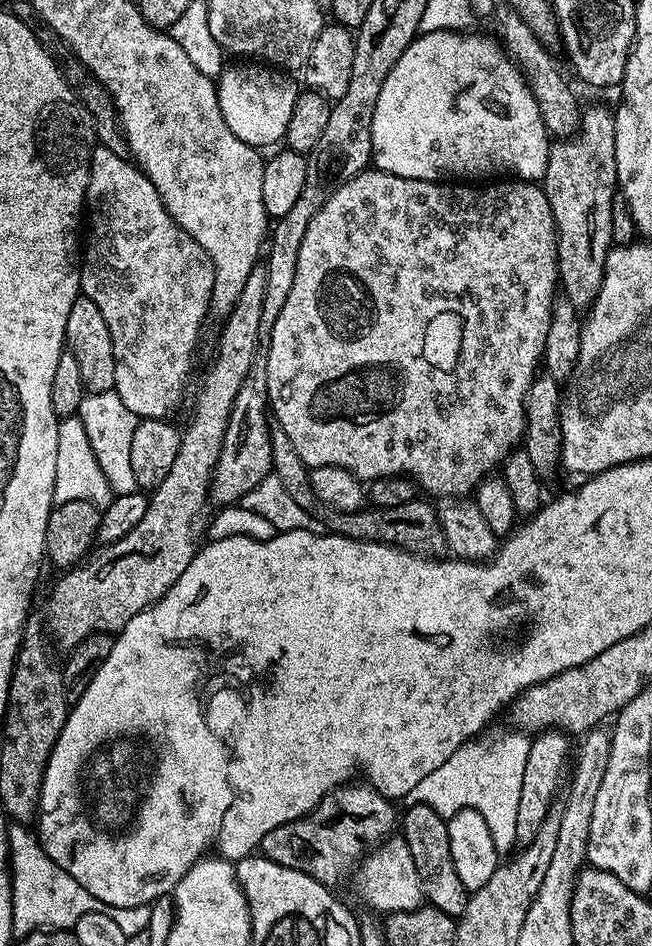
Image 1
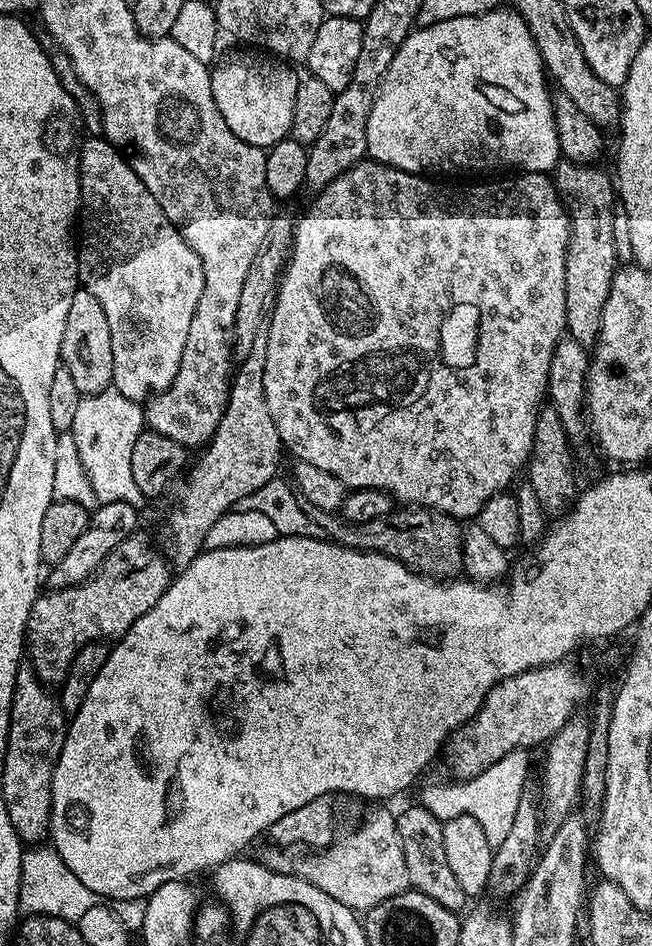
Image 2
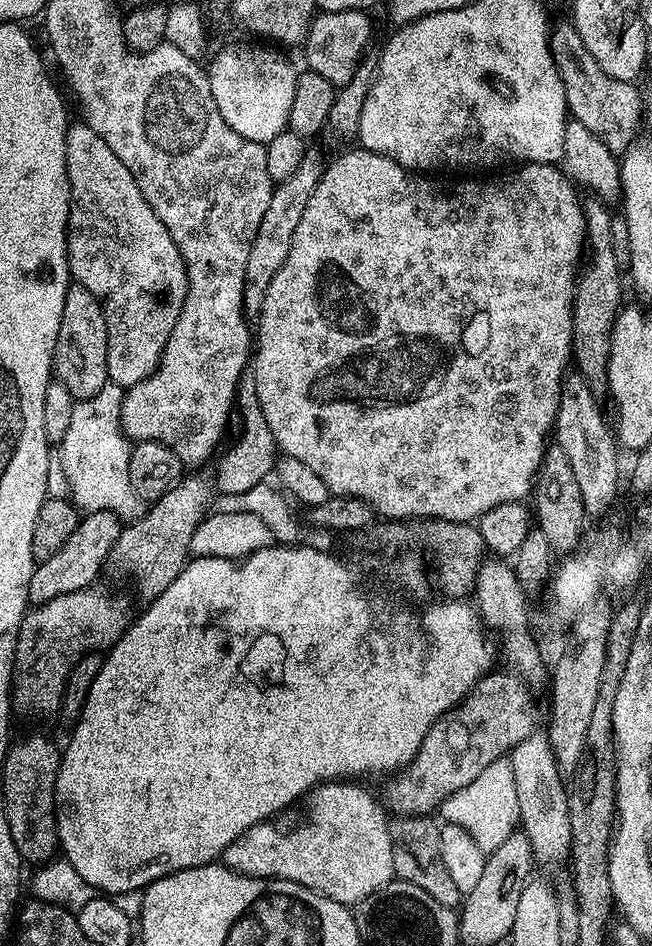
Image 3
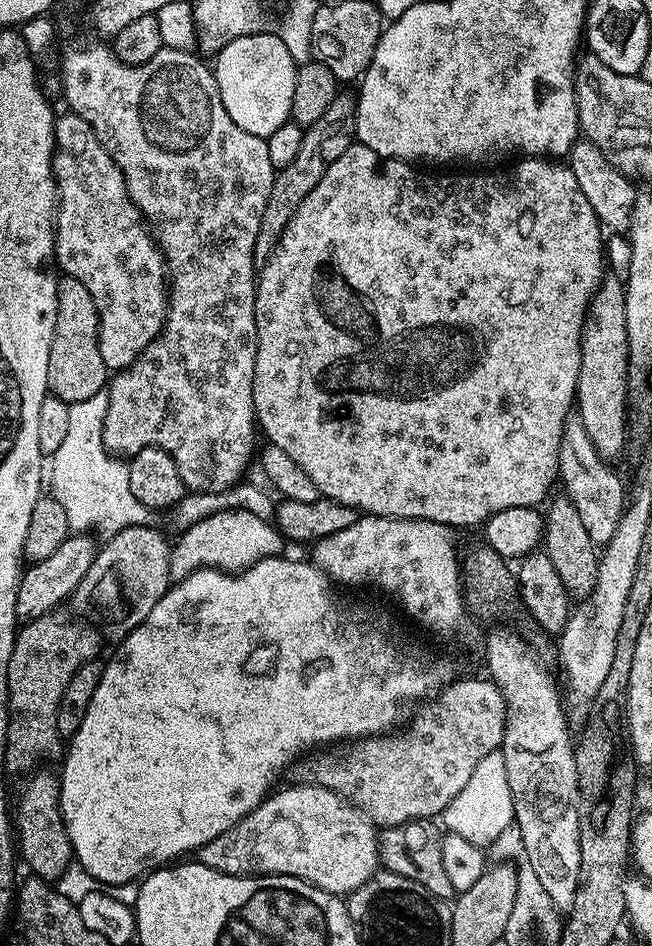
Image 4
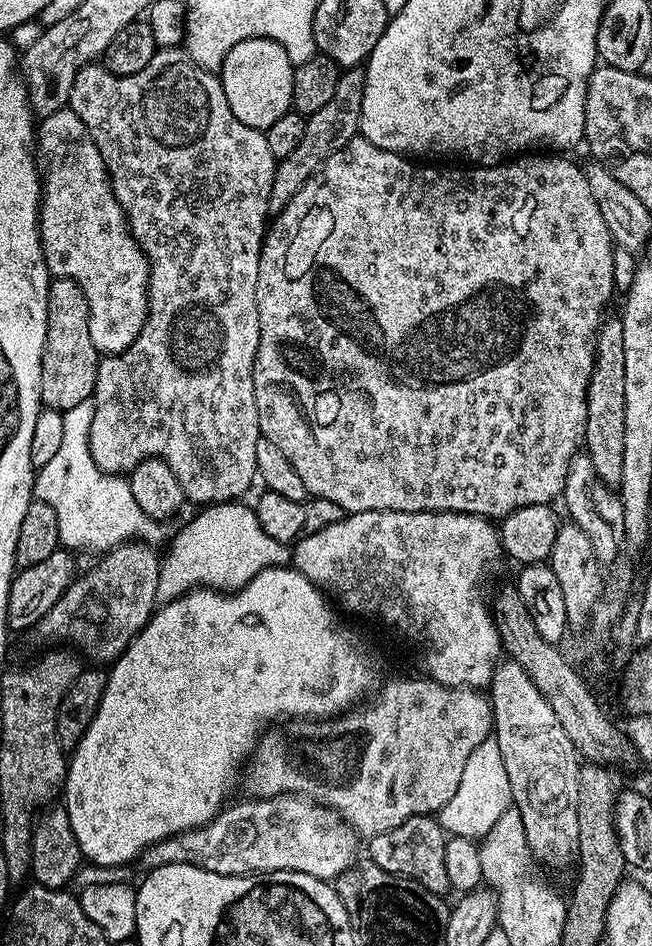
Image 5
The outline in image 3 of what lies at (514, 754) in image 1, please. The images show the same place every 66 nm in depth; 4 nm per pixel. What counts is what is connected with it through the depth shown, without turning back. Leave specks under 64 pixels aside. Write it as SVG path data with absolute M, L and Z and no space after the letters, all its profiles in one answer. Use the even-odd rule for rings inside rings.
M501 758L490 762L470 786L462 786L462 790L446 798L442 805L443 819L450 824L462 826L478 842L478 846L485 854L492 853L517 831L520 824L518 808L518 793L514 782L514 770L508 758Z

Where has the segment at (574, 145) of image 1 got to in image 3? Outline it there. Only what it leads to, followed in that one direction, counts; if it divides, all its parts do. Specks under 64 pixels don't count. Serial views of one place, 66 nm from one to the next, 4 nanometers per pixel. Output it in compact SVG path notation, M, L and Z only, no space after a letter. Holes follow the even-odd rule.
M595 198L583 201L586 222L586 259L576 277L576 293L572 299L572 360L578 375L588 381L593 393L605 391L608 382L610 338L616 316L620 313L624 288L620 285L622 269L608 248L613 213L609 205Z

